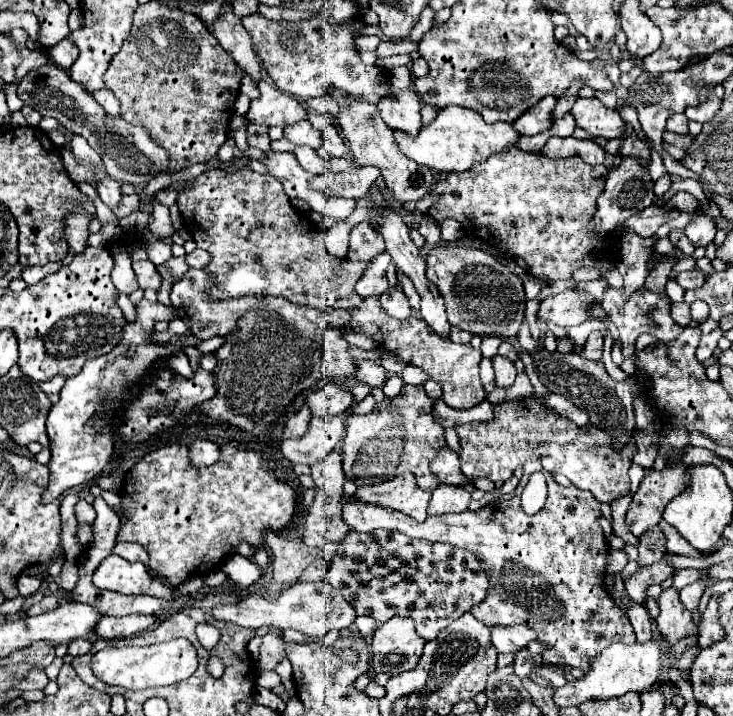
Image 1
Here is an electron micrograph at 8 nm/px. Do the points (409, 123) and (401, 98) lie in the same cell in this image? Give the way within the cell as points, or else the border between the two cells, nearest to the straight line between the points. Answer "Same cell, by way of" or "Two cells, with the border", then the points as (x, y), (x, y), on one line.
Same cell, by way of (406, 109)

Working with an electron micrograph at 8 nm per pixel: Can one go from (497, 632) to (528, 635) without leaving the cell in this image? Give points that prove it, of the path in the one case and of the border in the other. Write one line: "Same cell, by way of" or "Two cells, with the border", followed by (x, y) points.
Same cell, by way of (512, 634)

